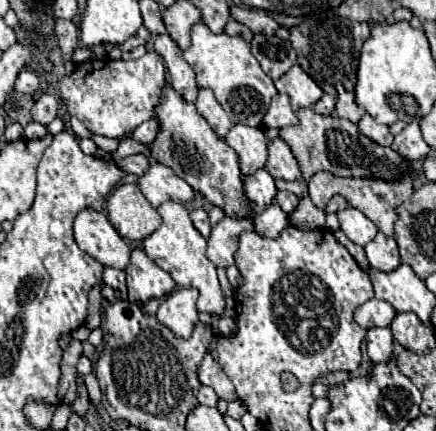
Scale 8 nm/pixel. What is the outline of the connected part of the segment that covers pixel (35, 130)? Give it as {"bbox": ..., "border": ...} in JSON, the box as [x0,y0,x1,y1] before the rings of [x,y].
{"bbox":[26,121,48,139],"border":[[[34,121],[26,125],[26,137],[28,137],[28,139],[42,139],[42,137],[46,137],[46,135],[48,135],[46,125],[34,123]]]}

